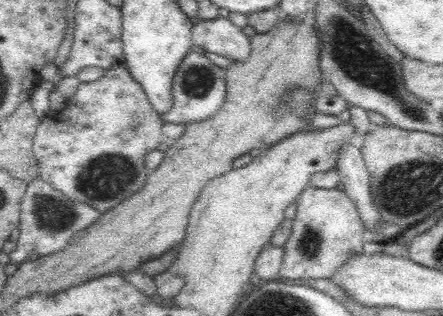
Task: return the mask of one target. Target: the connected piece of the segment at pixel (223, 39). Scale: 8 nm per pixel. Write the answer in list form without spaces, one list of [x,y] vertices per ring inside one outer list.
[[[230,18],[200,20],[192,30],[192,46],[220,54],[232,64],[246,62],[252,52],[250,38],[244,34],[244,30],[234,26]]]

